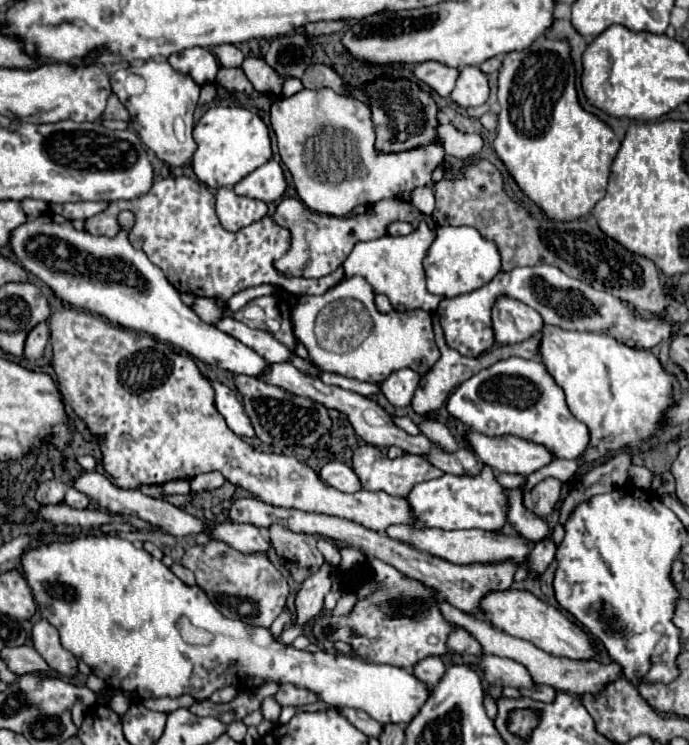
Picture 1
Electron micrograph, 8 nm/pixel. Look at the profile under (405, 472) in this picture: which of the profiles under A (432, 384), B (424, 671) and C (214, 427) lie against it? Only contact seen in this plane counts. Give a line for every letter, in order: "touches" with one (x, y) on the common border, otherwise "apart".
A: apart
B: apart
C: touches (385, 492)

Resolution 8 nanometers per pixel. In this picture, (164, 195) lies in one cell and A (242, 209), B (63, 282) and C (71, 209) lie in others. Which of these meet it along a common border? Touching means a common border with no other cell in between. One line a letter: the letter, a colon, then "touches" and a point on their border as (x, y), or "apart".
A: touches (227, 229)
B: touches (136, 246)
C: touches (97, 213)

